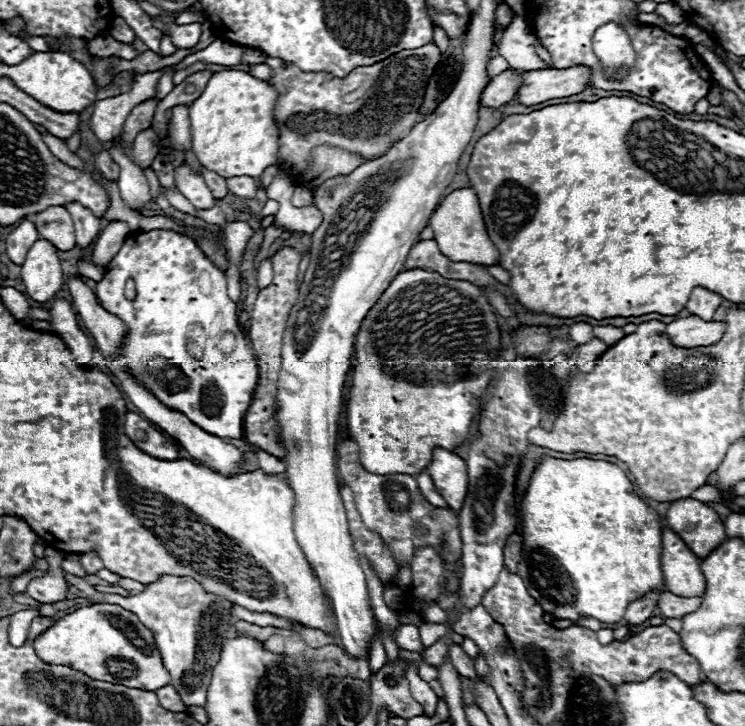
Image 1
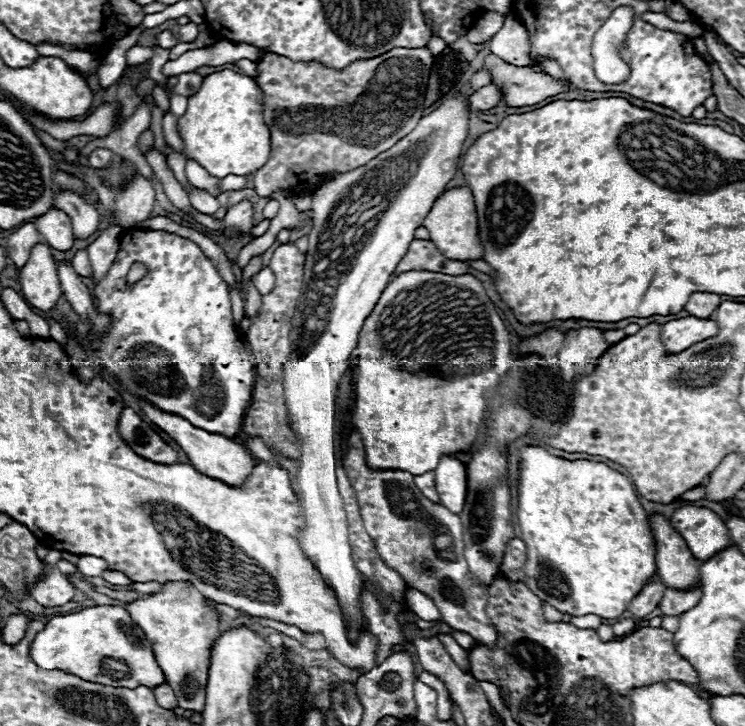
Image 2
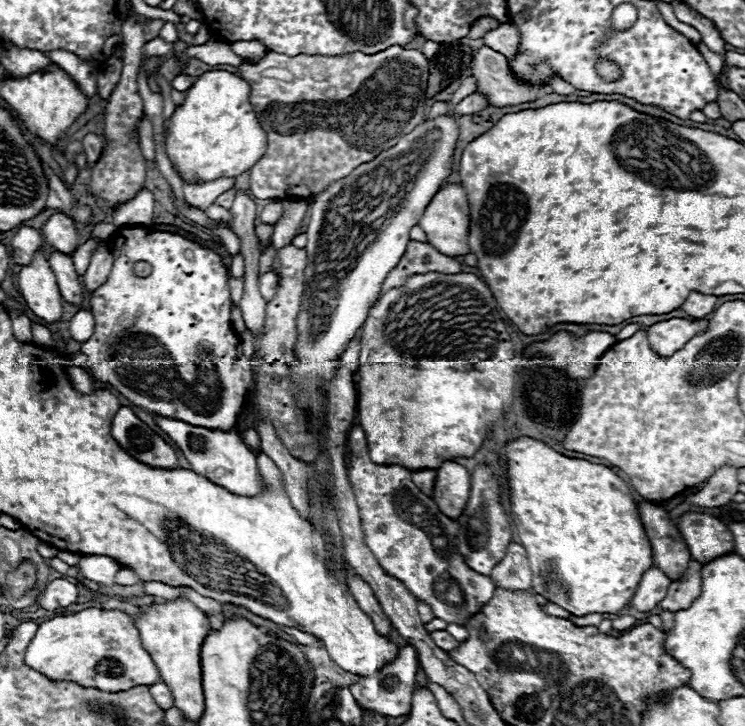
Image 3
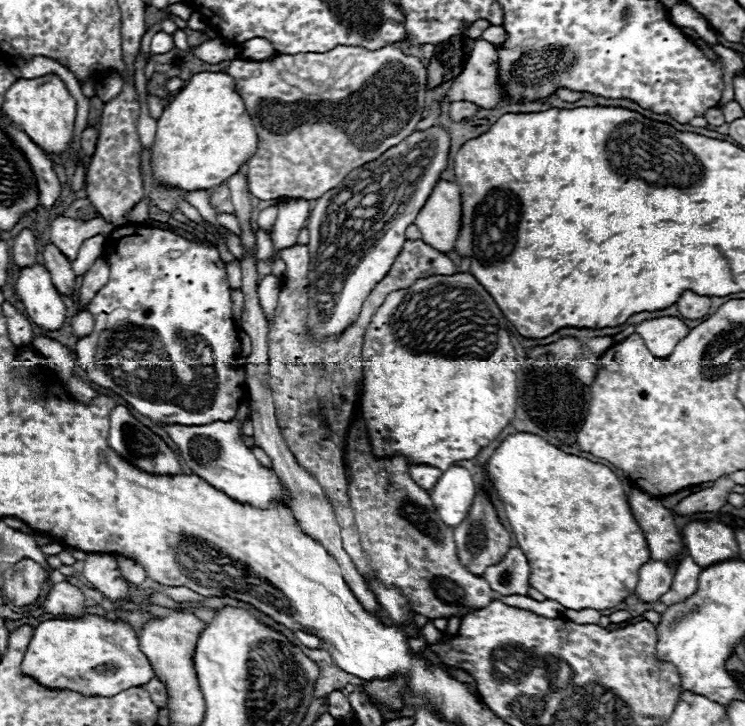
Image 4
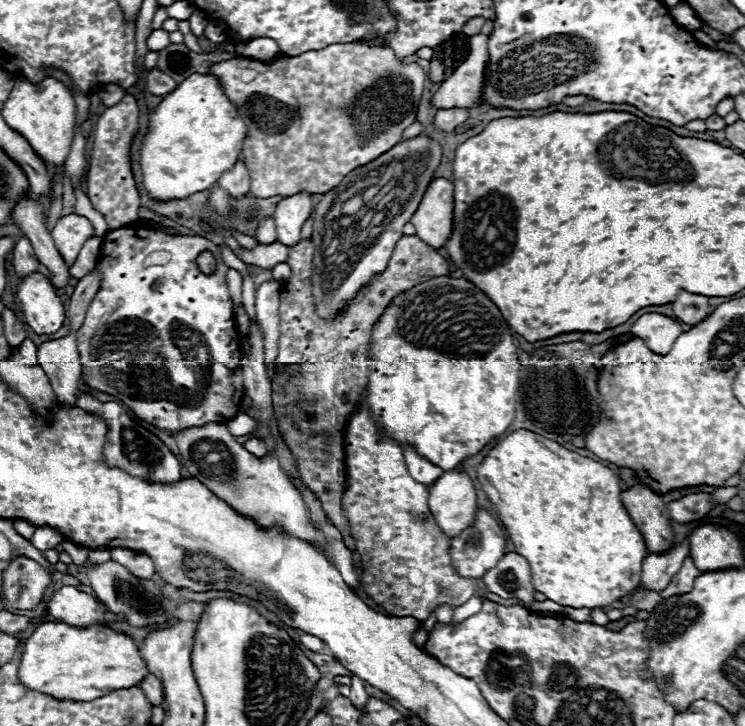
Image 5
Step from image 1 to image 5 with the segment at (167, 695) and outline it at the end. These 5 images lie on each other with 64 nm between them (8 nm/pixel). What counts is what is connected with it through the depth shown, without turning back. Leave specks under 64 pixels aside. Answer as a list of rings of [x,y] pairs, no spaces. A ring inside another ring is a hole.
[[[148,674],[148,676],[138,684],[138,688],[146,694],[146,700],[148,700],[150,704],[154,704],[154,706],[162,704],[162,700],[164,700],[162,684],[160,684],[160,680],[158,680],[154,674]]]

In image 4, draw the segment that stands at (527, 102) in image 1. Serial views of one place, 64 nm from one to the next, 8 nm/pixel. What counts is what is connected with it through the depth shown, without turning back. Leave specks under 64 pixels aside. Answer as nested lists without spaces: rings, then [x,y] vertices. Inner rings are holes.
[[[482,38],[474,42],[472,54],[458,78],[454,78],[444,102],[474,102],[480,108],[494,108],[502,102],[500,84],[496,82],[498,62],[494,46]]]

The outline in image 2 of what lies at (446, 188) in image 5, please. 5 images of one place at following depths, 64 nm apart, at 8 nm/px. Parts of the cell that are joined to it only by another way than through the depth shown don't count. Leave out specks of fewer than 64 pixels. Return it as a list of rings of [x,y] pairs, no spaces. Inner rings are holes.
[[[450,188],[446,190],[430,208],[430,214],[422,224],[430,232],[430,242],[453,260],[472,260],[482,258],[482,244],[478,242],[478,218],[470,188]]]

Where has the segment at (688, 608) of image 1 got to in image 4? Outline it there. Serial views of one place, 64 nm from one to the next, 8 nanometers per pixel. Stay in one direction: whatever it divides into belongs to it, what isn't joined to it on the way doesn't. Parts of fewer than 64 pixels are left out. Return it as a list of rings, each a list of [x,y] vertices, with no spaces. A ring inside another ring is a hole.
[[[686,556],[676,570],[676,576],[674,576],[670,590],[666,594],[662,594],[662,602],[674,604],[674,602],[680,602],[680,600],[692,596],[698,588],[700,572],[702,572],[702,568],[690,556]]]

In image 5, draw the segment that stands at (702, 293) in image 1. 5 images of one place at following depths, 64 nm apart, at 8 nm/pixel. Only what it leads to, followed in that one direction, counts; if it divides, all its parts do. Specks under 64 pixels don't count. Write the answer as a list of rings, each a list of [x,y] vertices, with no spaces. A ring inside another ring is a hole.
[[[680,292],[678,298],[672,302],[672,312],[674,316],[690,326],[696,326],[698,322],[702,322],[710,312],[710,304],[708,304],[708,296],[700,296],[700,294],[690,294],[690,292]]]

